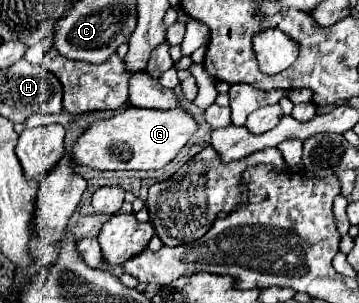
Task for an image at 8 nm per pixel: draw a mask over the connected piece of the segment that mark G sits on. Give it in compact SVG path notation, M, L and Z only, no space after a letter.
M128 106L112 118L92 122L68 152L70 160L98 170L158 170L164 168L196 132L196 122L182 108L144 110Z

